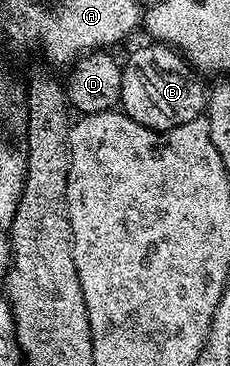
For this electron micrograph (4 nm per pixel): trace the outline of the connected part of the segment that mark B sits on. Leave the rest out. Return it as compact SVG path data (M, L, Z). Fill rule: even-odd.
M156 41L146 44L135 48L121 63L120 110L131 121L139 121L139 125L152 131L170 131L202 118L207 111L207 87L197 80L198 72L174 47Z

